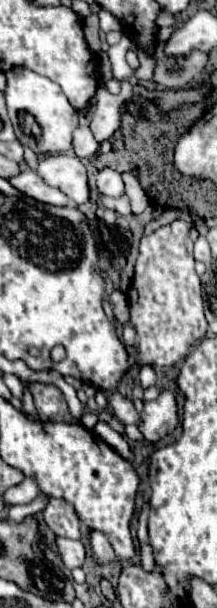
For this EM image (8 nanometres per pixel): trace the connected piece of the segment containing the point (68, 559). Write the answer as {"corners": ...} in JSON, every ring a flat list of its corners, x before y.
{"corners":[[59,537,59,539,57,539,57,547,59,547,59,555,61,555,63,563,65,563,69,569,83,567,85,557,87,557,87,549,85,549,83,541,73,541,73,539,63,539,63,537]]}

